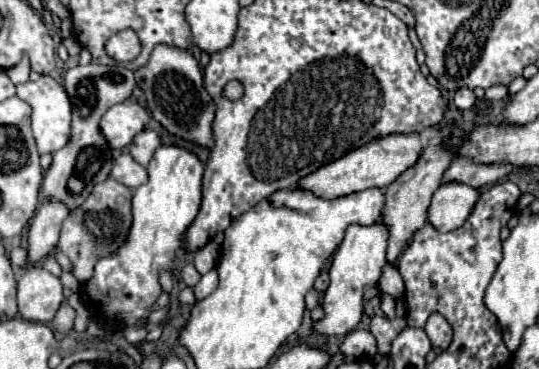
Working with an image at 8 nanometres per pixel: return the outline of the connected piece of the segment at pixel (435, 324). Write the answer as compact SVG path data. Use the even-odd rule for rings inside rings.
M438 312L430 314L424 330L426 330L432 346L436 346L436 348L442 348L444 350L452 342L452 328L446 322L446 318L442 314L438 314Z

